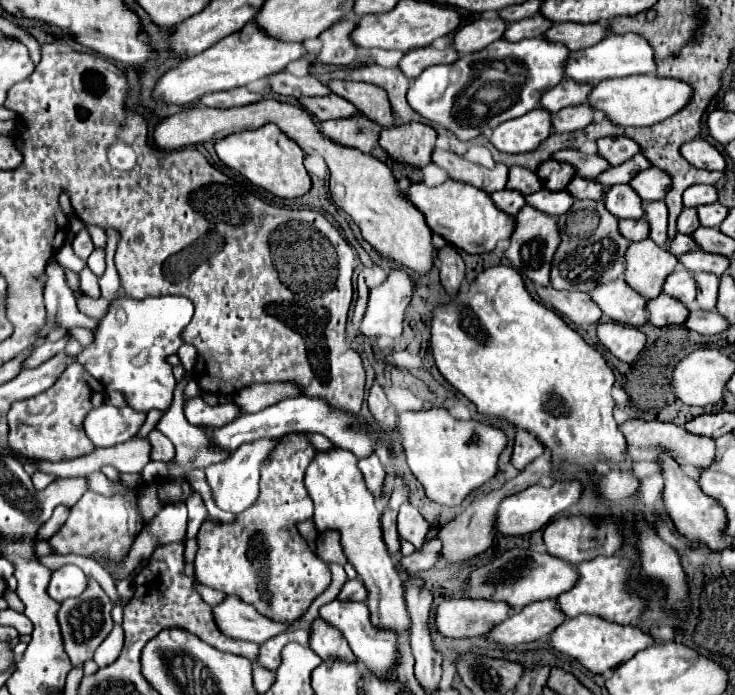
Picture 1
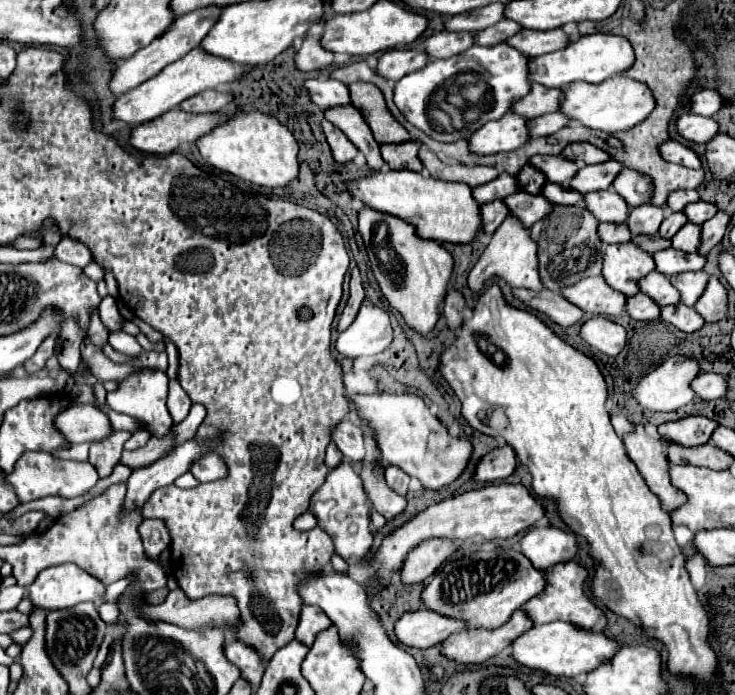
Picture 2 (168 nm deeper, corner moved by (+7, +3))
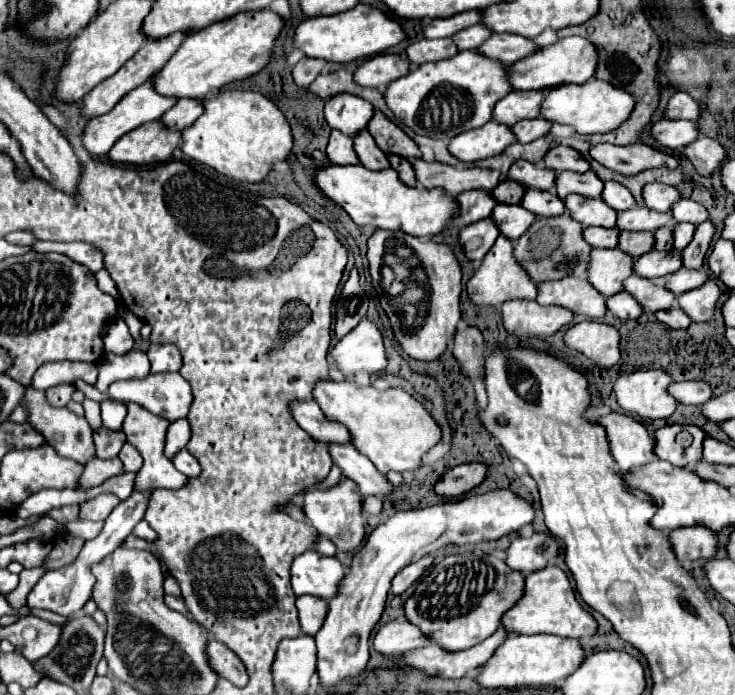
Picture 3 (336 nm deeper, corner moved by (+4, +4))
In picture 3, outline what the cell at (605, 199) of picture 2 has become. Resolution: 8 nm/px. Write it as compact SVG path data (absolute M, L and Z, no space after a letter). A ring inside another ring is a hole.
M569 194L565 198L565 206L571 210L573 218L583 226L603 226L613 228L617 224L617 212L607 204L601 204L601 198L589 200L585 196Z

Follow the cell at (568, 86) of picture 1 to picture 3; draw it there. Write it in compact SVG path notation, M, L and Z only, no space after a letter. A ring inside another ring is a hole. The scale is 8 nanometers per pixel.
M513 90L503 100L495 104L493 118L501 124L513 126L525 118L537 118L541 114L541 100L545 98L543 92L517 92Z

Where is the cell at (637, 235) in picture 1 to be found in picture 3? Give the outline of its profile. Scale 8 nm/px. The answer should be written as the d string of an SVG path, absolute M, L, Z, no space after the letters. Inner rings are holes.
M585 228L585 240L593 246L593 248L615 248L617 246L617 236L619 236L619 228Z

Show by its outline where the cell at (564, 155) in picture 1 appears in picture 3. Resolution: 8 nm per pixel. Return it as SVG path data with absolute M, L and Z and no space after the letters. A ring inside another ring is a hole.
M517 160L511 166L507 178L515 180L515 182L521 182L527 188L539 188L539 190L553 192L553 180L557 178L557 174L555 172L545 172L545 168L529 164L525 160Z

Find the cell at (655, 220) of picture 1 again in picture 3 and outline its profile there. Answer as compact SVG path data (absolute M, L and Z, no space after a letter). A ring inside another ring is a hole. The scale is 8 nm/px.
M635 206L631 210L619 212L617 226L621 230L649 230L655 232L661 226L669 226L673 222L671 212L653 212L645 206Z

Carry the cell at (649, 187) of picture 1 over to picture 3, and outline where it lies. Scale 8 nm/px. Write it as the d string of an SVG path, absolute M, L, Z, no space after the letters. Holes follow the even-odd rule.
M615 180L605 182L603 200L605 200L611 208L615 208L617 212L623 212L623 210L629 210L629 208L635 206L635 200L633 200L633 194L629 192L629 188L625 188L623 184L617 184Z

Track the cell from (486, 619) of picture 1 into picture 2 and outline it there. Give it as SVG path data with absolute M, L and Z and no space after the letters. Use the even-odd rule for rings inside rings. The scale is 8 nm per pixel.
M418 609L414 613L404 613L396 621L394 633L406 647L428 649L440 645L448 635L464 627L466 625L462 625L462 621L450 621L450 617L438 617L428 609Z

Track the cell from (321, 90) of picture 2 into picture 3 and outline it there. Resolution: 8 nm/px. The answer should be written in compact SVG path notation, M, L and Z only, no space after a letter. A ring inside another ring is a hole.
M333 96L333 100L325 100L325 120L331 128L341 130L343 134L355 136L359 130L367 126L373 116L373 106L359 96Z

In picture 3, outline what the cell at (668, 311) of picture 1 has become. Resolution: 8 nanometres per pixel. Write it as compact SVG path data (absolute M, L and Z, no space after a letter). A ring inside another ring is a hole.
M619 292L611 298L607 298L607 308L623 320L627 320L627 318L637 320L643 314L641 304L637 304L637 300L633 300L633 296L629 296L627 292Z

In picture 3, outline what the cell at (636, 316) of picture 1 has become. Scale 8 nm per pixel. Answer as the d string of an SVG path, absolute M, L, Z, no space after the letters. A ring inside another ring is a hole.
M563 278L553 282L543 282L537 286L537 302L547 306L563 306L573 310L575 314L583 314L589 318L603 318L605 308L605 296L601 296L585 278Z

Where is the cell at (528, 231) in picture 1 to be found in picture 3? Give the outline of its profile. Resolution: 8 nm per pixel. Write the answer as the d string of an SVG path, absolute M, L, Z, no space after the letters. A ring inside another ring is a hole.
M499 236L497 242L487 252L487 256L483 258L477 272L473 274L473 278L467 282L467 292L469 292L471 302L477 306L499 306L515 298L535 300L537 284L533 284L533 280L529 280L529 274L517 264L513 256L513 240L509 240L507 236Z

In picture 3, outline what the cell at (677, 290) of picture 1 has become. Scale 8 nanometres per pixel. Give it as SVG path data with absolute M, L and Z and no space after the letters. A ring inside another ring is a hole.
M637 274L629 276L625 280L625 290L637 298L637 302L647 310L647 312L659 312L659 310L667 310L673 308L677 296L669 290L665 290L663 286L653 284L653 280L649 278L641 278Z

